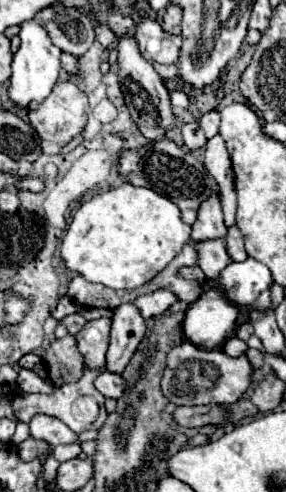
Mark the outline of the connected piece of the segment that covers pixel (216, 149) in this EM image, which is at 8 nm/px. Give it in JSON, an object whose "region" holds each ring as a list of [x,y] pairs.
{"region":[[[216,134],[214,138],[208,140],[206,152],[204,152],[204,166],[214,176],[216,184],[220,188],[224,222],[230,228],[230,226],[234,226],[234,218],[236,218],[236,190],[234,190],[232,162],[230,162],[228,150],[226,150],[220,134]]]}

